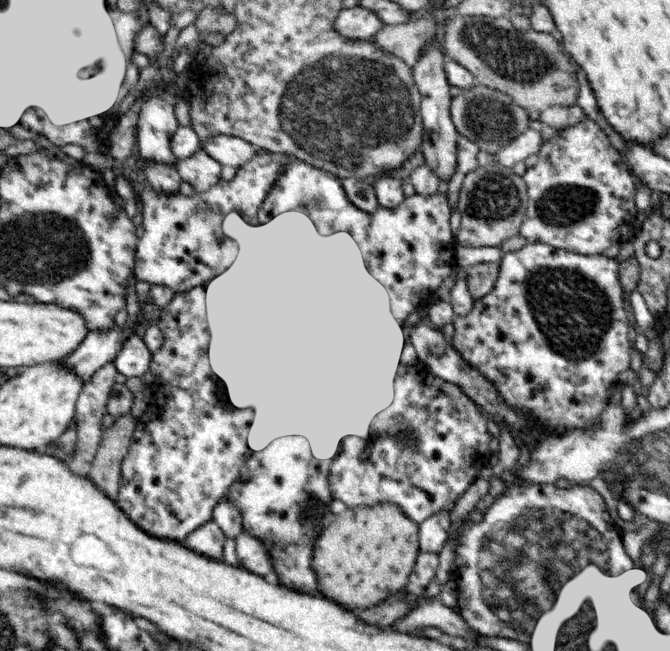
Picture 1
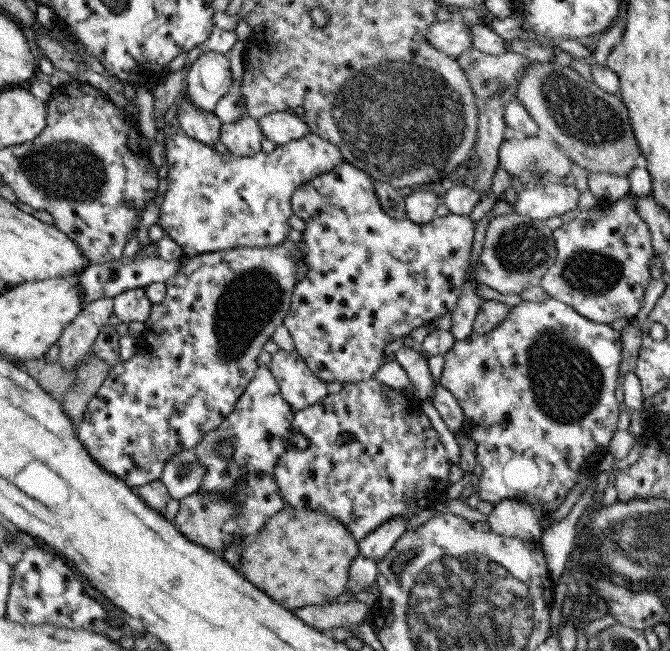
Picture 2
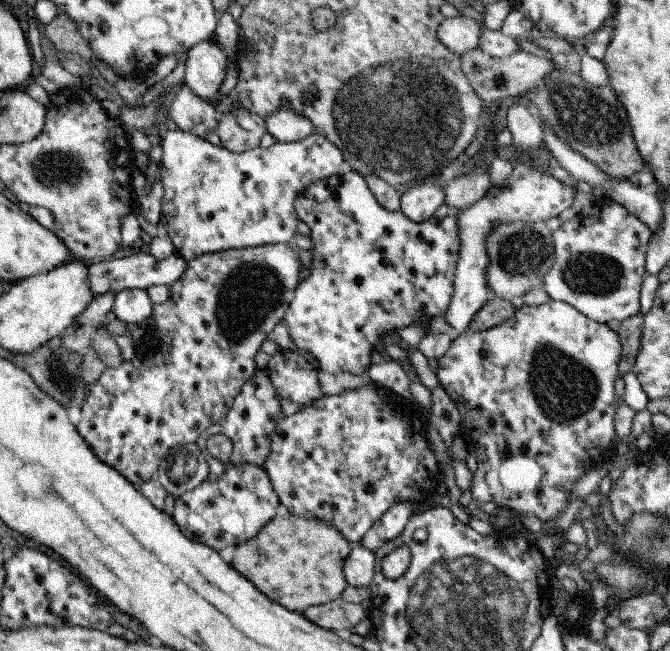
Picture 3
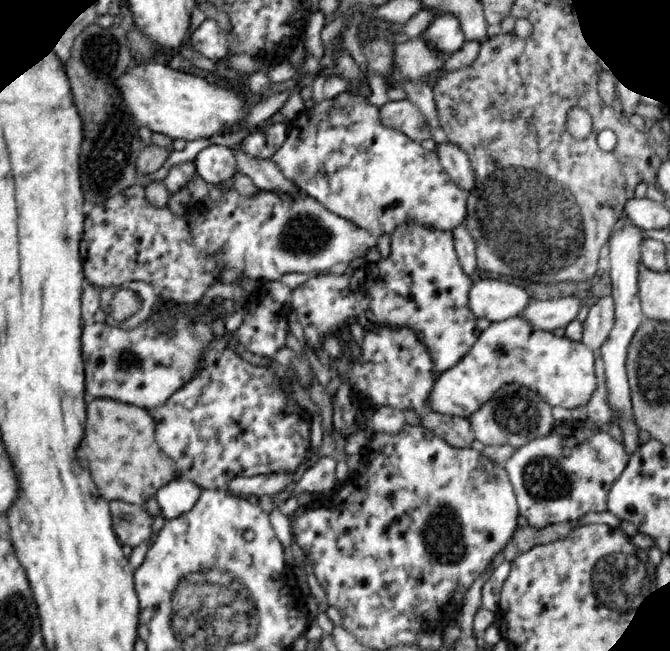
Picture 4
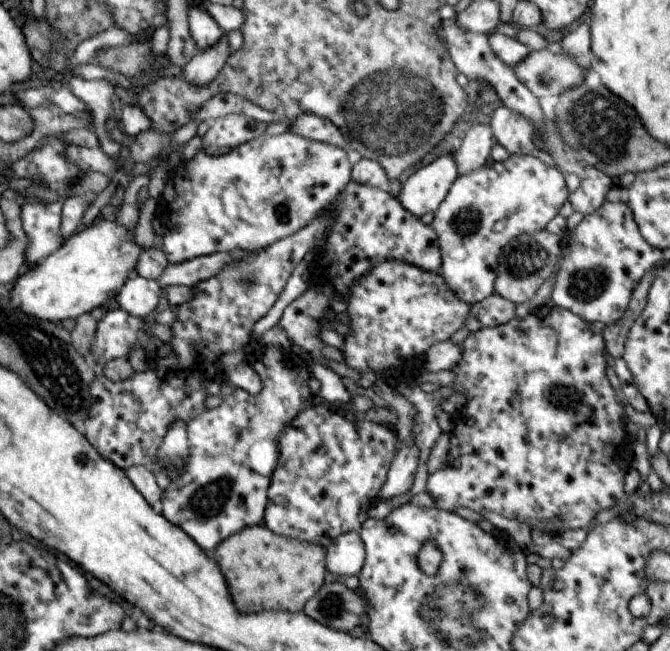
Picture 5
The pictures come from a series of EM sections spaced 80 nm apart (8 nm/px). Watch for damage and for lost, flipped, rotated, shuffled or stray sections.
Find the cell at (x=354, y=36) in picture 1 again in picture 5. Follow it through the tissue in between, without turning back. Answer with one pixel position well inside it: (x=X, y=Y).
(x=483, y=16)

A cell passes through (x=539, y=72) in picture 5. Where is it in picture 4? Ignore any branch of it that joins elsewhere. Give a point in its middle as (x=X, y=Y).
(x=660, y=299)

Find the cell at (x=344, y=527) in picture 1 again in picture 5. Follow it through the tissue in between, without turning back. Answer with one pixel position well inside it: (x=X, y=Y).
(x=262, y=571)

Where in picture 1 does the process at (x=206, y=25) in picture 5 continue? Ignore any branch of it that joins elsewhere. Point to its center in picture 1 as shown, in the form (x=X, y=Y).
(x=158, y=123)

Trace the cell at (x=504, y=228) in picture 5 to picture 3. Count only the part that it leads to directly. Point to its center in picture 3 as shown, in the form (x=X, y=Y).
(x=536, y=198)

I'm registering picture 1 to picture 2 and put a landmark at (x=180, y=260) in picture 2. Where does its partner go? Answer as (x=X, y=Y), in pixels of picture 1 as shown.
(x=168, y=303)

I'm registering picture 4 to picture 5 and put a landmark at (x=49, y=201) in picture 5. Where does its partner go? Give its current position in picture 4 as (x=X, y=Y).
(x=226, y=33)

